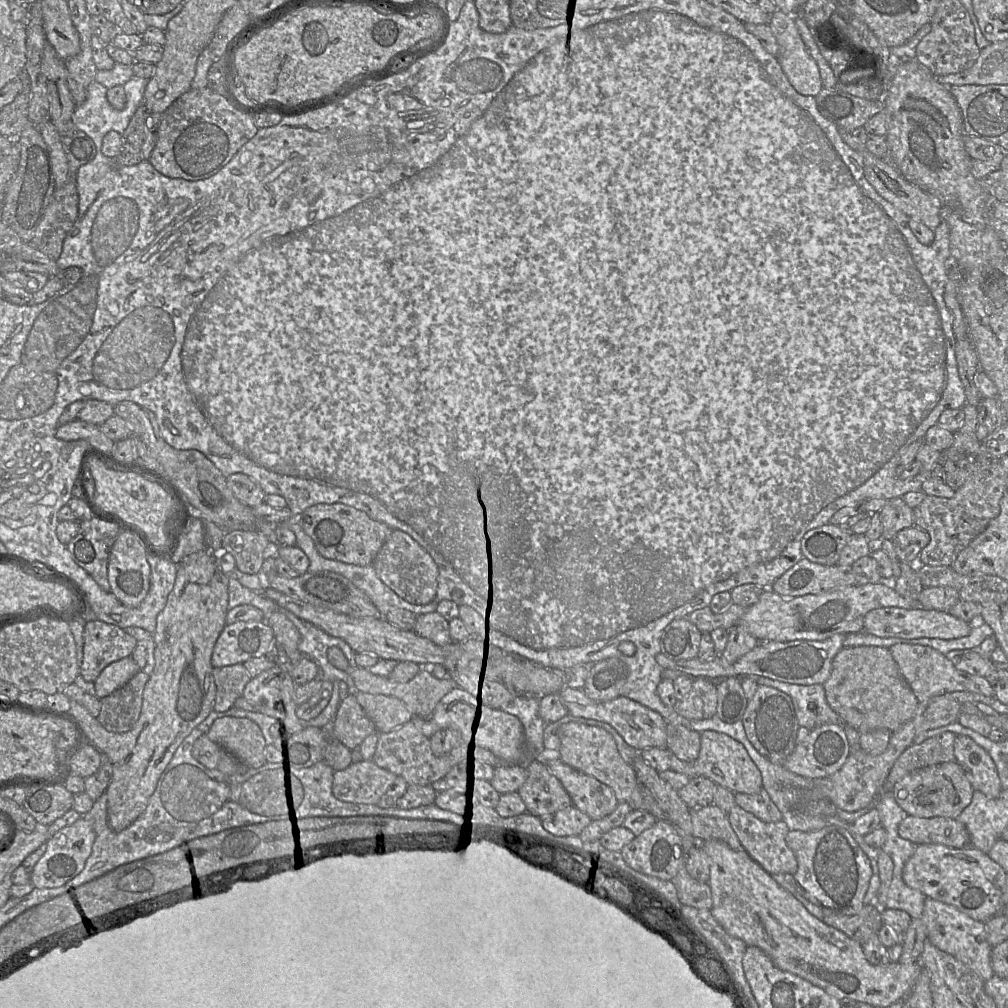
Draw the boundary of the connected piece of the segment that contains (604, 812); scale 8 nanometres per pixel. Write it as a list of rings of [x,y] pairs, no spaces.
[[[548,757],[544,762],[550,773],[562,783],[573,805],[591,820],[600,820],[616,809],[617,798],[604,783],[579,772],[558,758]]]

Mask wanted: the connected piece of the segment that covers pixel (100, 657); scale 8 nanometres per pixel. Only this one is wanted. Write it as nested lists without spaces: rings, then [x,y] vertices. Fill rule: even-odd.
[[[86,617],[83,636],[80,674],[89,682],[95,682],[110,663],[131,656],[138,643],[124,629],[94,617]]]

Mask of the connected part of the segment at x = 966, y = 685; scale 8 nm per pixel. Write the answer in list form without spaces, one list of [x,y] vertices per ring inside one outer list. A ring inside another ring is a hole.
[[[898,643],[889,648],[899,670],[919,702],[955,691],[968,691],[994,696],[988,678],[958,670],[953,663],[937,650],[922,645]]]

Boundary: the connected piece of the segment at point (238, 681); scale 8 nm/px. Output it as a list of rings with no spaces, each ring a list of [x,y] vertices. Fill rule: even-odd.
[[[243,663],[214,667],[213,676],[216,684],[213,710],[217,712],[229,710],[251,679]]]

